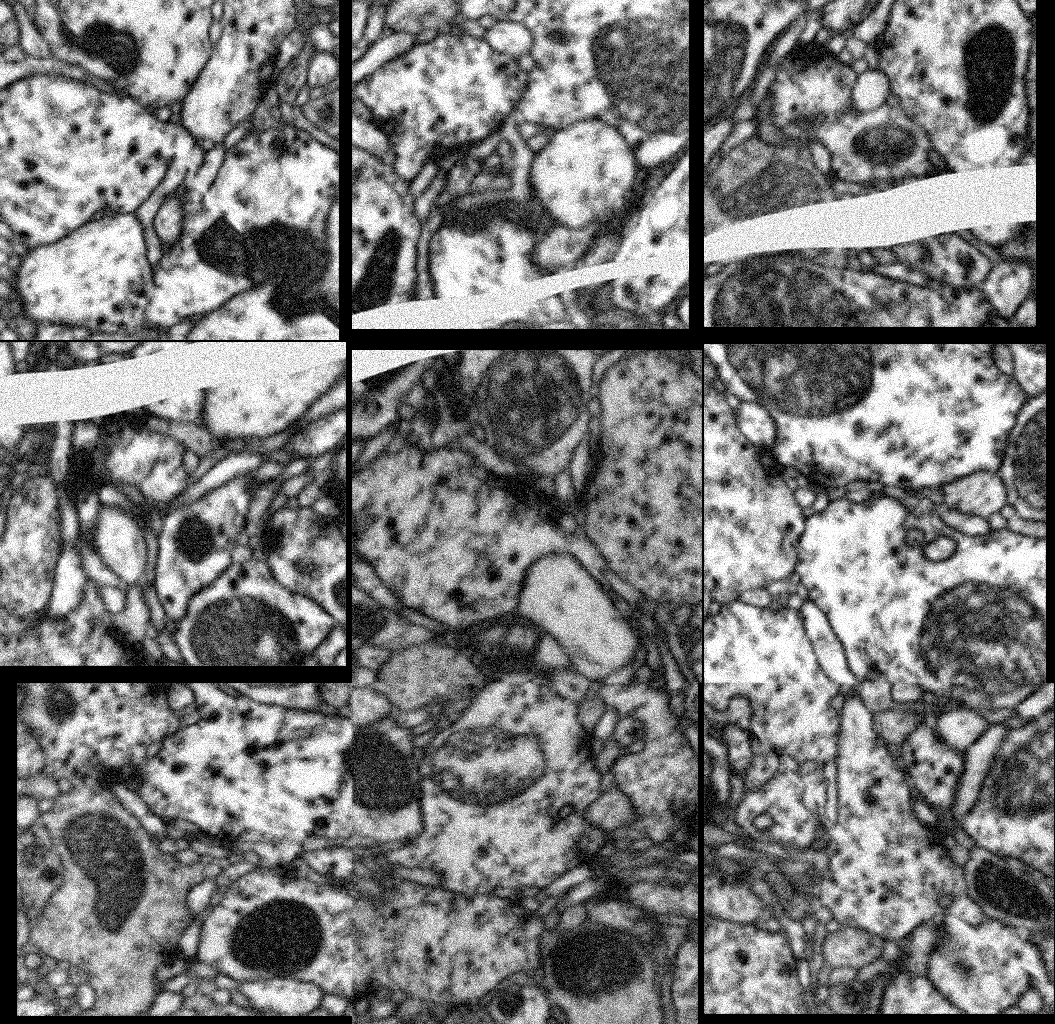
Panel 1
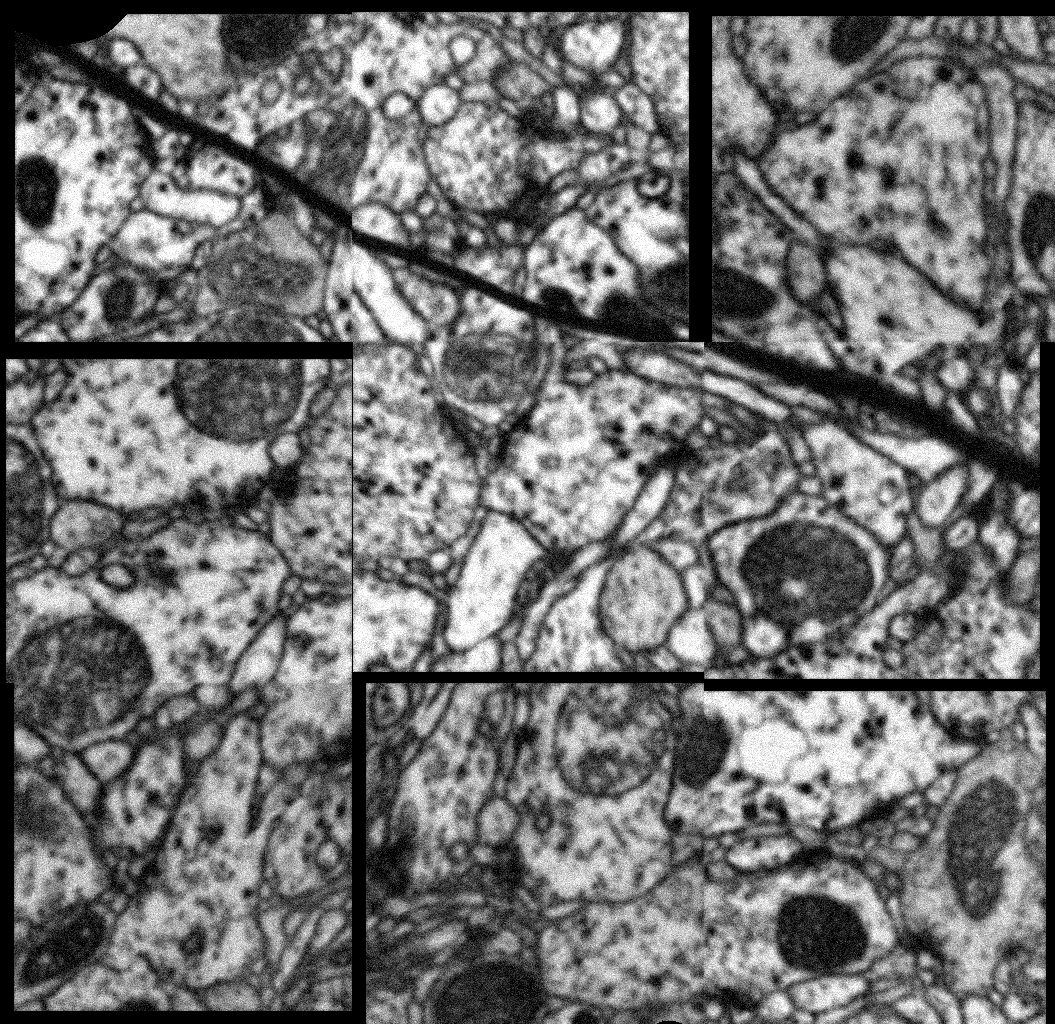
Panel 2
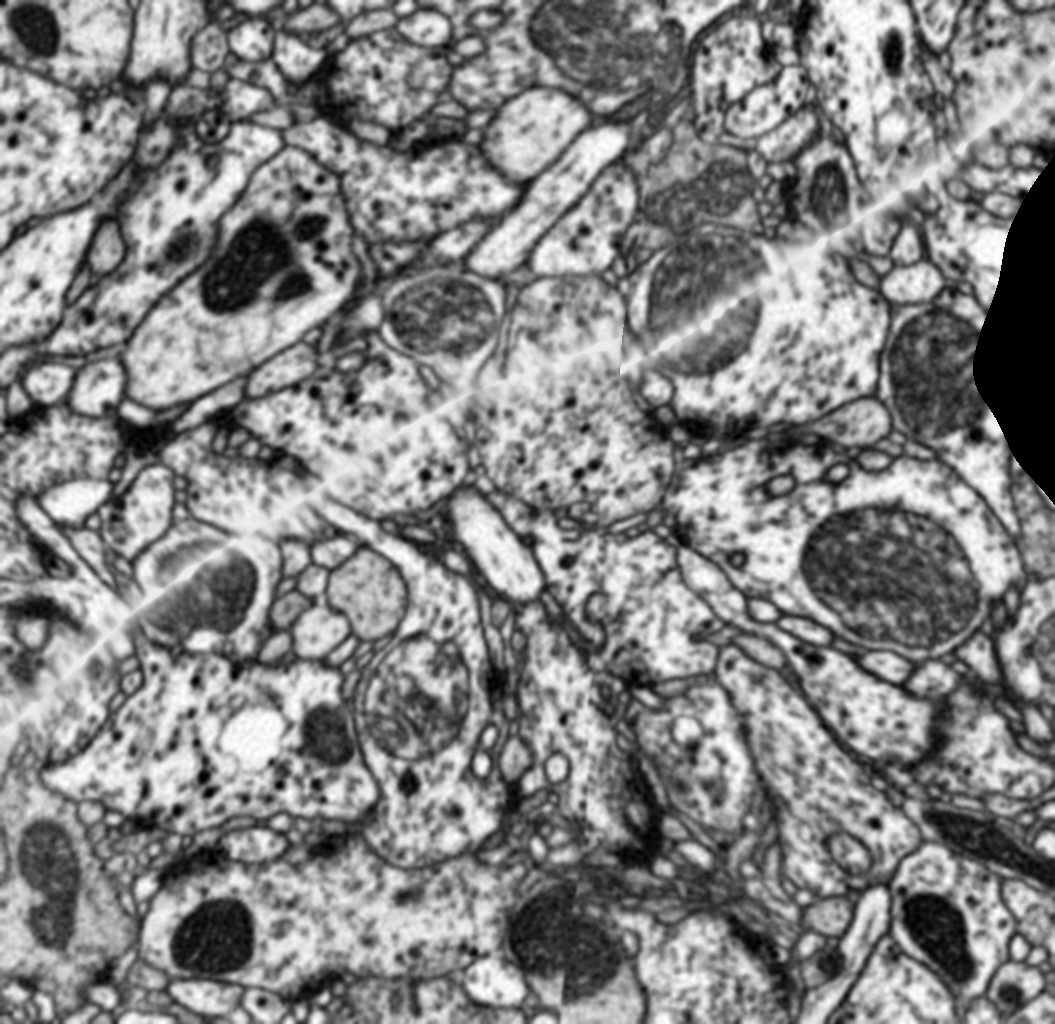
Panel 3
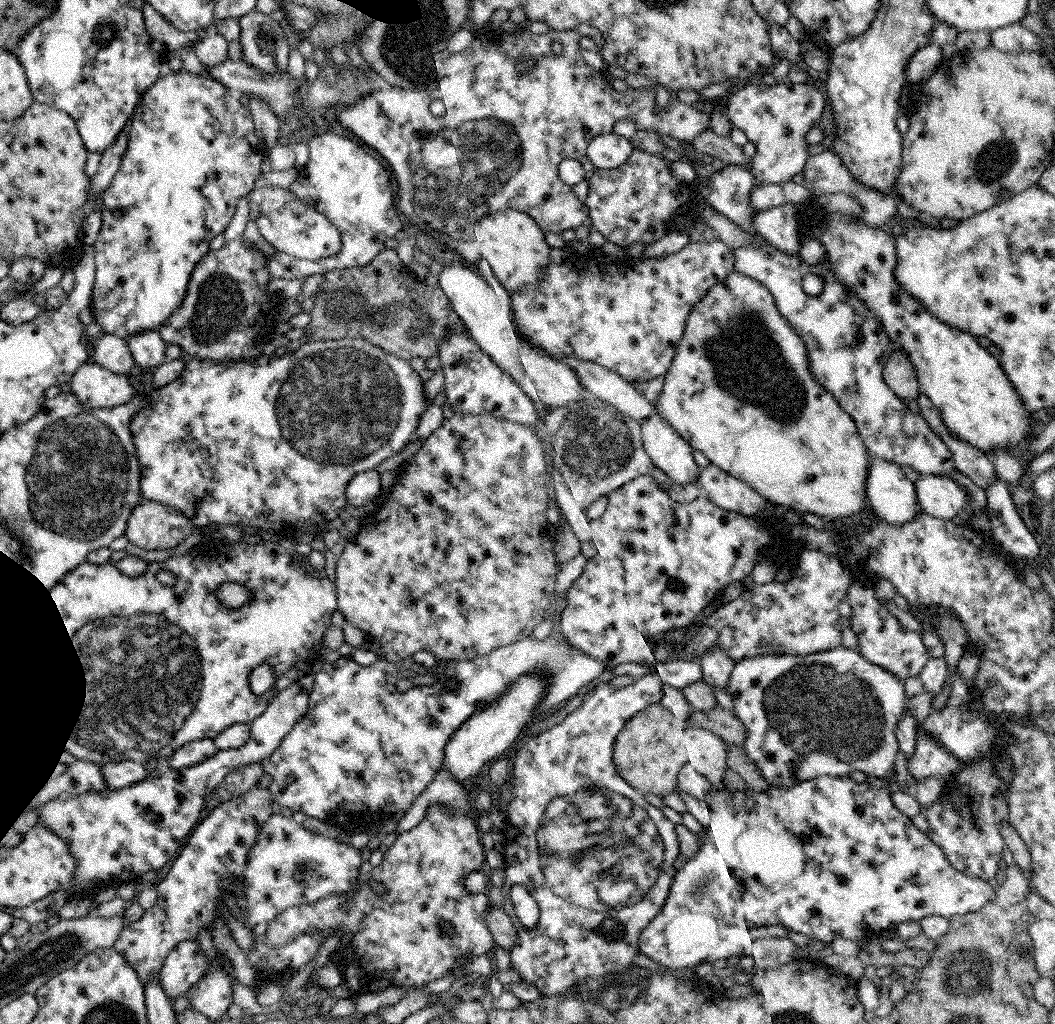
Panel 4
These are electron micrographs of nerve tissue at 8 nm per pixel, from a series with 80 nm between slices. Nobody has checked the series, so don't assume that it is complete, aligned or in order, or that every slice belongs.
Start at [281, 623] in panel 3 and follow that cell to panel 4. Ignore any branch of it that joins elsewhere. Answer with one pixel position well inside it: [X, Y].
[726, 725]

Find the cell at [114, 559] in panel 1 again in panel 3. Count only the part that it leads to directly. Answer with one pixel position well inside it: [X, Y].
[87, 543]

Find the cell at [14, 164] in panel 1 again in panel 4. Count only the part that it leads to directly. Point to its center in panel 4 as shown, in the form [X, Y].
[1031, 269]

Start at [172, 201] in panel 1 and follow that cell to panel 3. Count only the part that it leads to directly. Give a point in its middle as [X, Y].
[106, 253]

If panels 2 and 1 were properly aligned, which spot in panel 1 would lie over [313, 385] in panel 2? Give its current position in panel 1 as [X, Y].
[716, 349]

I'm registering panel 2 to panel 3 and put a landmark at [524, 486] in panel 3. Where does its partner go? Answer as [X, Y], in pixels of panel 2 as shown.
[438, 532]

